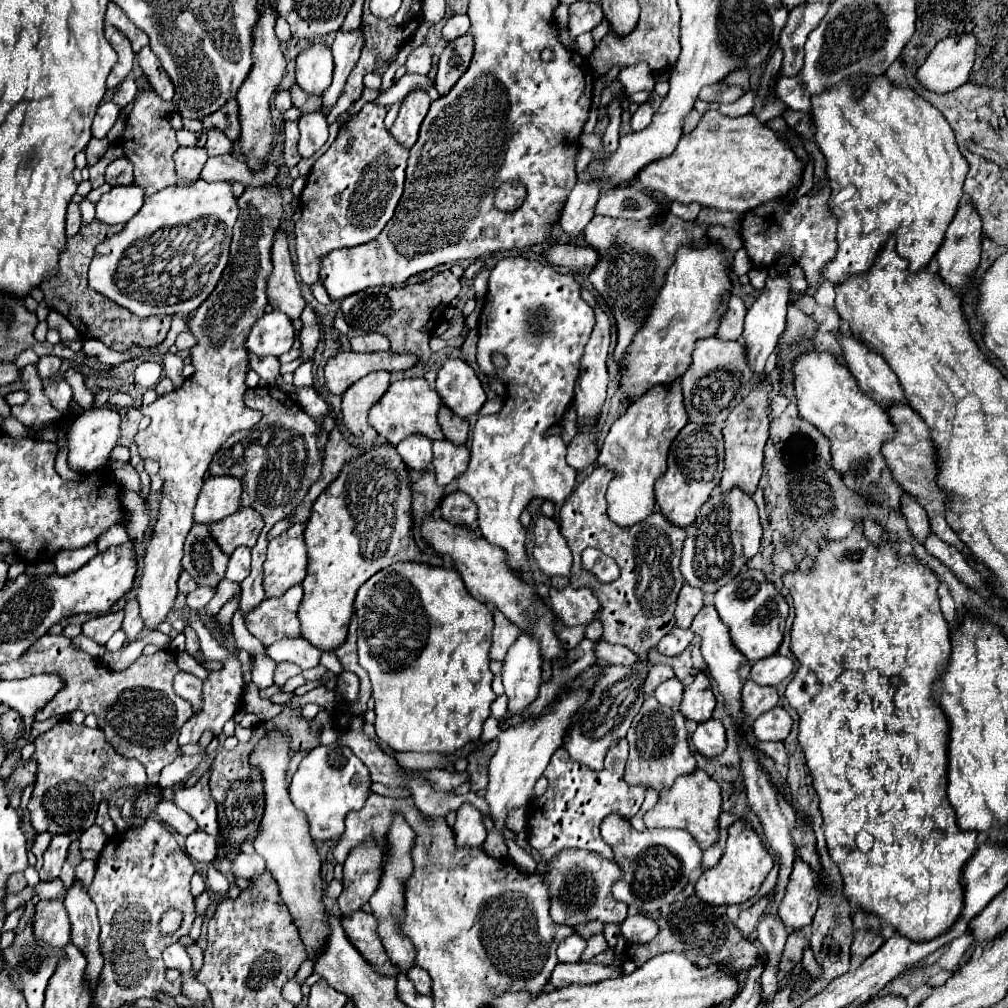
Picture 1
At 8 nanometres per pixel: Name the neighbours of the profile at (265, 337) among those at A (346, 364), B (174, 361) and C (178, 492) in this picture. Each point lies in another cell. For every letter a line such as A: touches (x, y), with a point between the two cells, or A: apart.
A: apart
B: apart
C: touches (249, 333)

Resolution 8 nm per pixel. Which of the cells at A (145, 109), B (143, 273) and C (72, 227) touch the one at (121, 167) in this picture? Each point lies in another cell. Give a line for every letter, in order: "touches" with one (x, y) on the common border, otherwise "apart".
A: touches (132, 166)
B: touches (122, 184)
C: apart

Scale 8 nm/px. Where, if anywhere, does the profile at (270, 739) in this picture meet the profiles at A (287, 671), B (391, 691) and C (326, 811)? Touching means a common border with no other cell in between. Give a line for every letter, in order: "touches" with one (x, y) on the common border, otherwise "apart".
A: apart
B: apart
C: touches (300, 811)

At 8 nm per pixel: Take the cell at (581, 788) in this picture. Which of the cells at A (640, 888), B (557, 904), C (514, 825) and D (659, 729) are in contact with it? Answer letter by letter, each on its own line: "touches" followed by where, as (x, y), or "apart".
A: touches (600, 830)
B: touches (571, 847)
C: touches (526, 819)
D: touches (625, 765)

